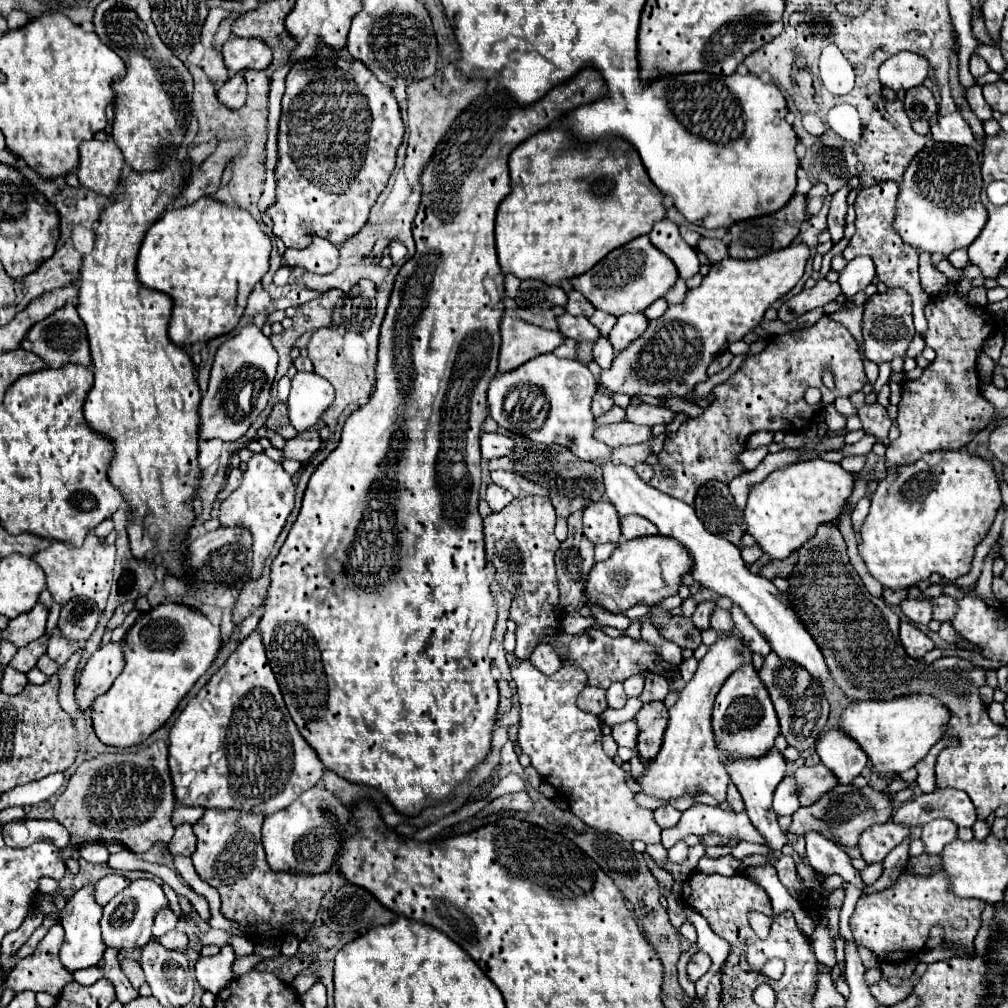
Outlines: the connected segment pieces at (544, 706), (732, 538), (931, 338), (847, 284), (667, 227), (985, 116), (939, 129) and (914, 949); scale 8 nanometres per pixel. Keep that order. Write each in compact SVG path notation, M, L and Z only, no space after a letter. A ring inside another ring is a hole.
M515 660L511 676L519 696L521 720L517 742L529 754L531 766L539 776L567 798L571 812L587 826L601 832L617 832L629 842L661 842L661 828L653 820L653 810L635 802L635 792L627 786L627 772L601 748L601 720L579 710L575 704L577 694L587 686L587 674L565 664L553 676L545 676L529 660Z
M713 480L701 486L695 498L695 510L709 532L743 548L741 536L747 532L747 524L743 522L743 510L737 508L727 484Z
M957 296L931 298L925 306L925 318L929 328L923 338L925 344L937 352L937 358L923 370L921 378L903 382L903 398L897 416L901 436L887 446L887 468L913 464L927 452L965 448L975 434L985 430L995 418L995 406L981 396L975 368L981 344L995 332L993 320L983 308L969 306Z
M857 256L851 260L839 276L839 286L847 298L853 298L859 290L865 290L867 284L871 284L875 278L875 264L867 256Z
M661 220L653 226L649 240L655 248L659 248L665 256L671 258L671 262L677 266L677 272L683 280L695 276L699 272L699 258L697 250L691 248L679 234L677 224L671 220Z
M973 84L971 88L967 88L967 98L969 98L969 104L971 104L971 110L977 114L979 120L989 120L991 118L991 108L989 104L985 102L983 98L983 92L981 92L981 86Z
M959 112L939 116L937 124L931 126L931 134L933 140L937 142L951 142L951 144L965 144L965 146L971 146L975 142L969 124L963 120Z
M943 870L931 876L903 872L893 886L859 898L855 914L851 916L851 932L855 942L869 948L881 962L899 962L919 954L933 926L941 926L945 930L945 942L953 940L967 952L973 952L973 940L981 926L981 912L985 910L985 904L987 902L977 898L955 896Z

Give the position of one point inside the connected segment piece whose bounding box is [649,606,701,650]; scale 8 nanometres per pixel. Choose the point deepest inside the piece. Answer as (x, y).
(681, 631)

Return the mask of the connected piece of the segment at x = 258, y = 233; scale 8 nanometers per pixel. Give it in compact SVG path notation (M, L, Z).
M201 198L185 208L167 210L147 232L137 260L137 278L145 288L159 290L173 300L169 338L175 346L209 342L229 334L241 320L247 298L257 282L269 270L269 236L263 234L257 220L239 208L229 208L213 198Z

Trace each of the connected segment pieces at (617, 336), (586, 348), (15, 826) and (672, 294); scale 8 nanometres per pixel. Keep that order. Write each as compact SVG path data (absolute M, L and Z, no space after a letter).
M625 314L617 318L615 328L609 334L609 342L613 344L615 352L625 350L631 342L635 342L647 328L649 320L643 314Z
M577 342L575 360L579 360L581 364L593 362L593 346L595 346L595 342Z
M15 820L3 826L1 830L5 844L9 848L27 848L33 842L51 842L57 848L67 846L69 834L65 832L65 826L57 824L55 820Z
M679 278L677 282L675 282L675 286L663 296L669 304L679 304L679 302L683 302L685 300L685 294L687 294L687 286L685 286L685 282Z

